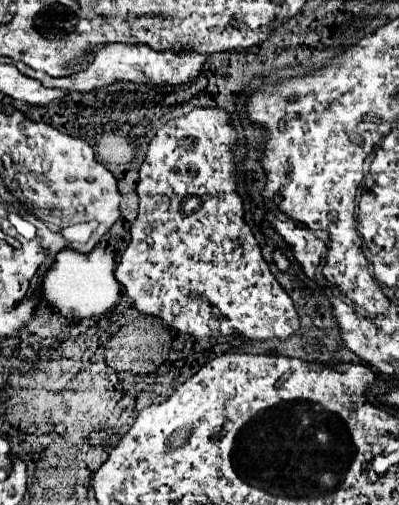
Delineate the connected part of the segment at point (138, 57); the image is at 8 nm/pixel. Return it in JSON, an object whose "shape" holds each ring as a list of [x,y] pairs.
{"shape":[[[105,45],[97,51],[93,63],[85,71],[77,71],[69,77],[49,77],[43,71],[33,71],[25,63],[19,63],[19,71],[31,79],[41,81],[45,87],[61,87],[61,89],[73,89],[73,91],[91,91],[101,89],[107,85],[113,85],[117,81],[127,83],[143,83],[143,85],[183,85],[191,79],[197,79],[203,71],[203,65],[207,61],[207,55],[195,53],[195,51],[155,51],[147,45]]]}

